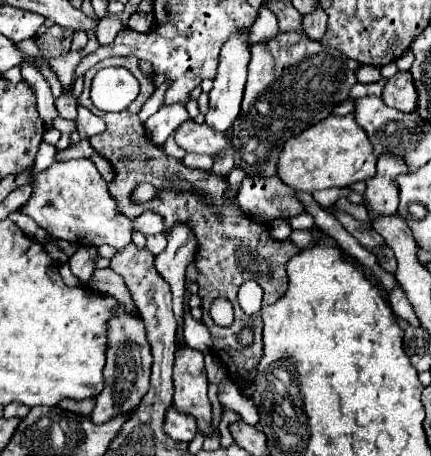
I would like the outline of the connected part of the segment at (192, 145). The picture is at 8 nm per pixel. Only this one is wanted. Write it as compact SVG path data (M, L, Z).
M188 119L182 125L178 125L174 139L186 153L220 155L212 166L213 173L220 173L222 177L226 177L234 169L234 151L230 141L224 133L212 131L206 123L198 125L192 119Z

